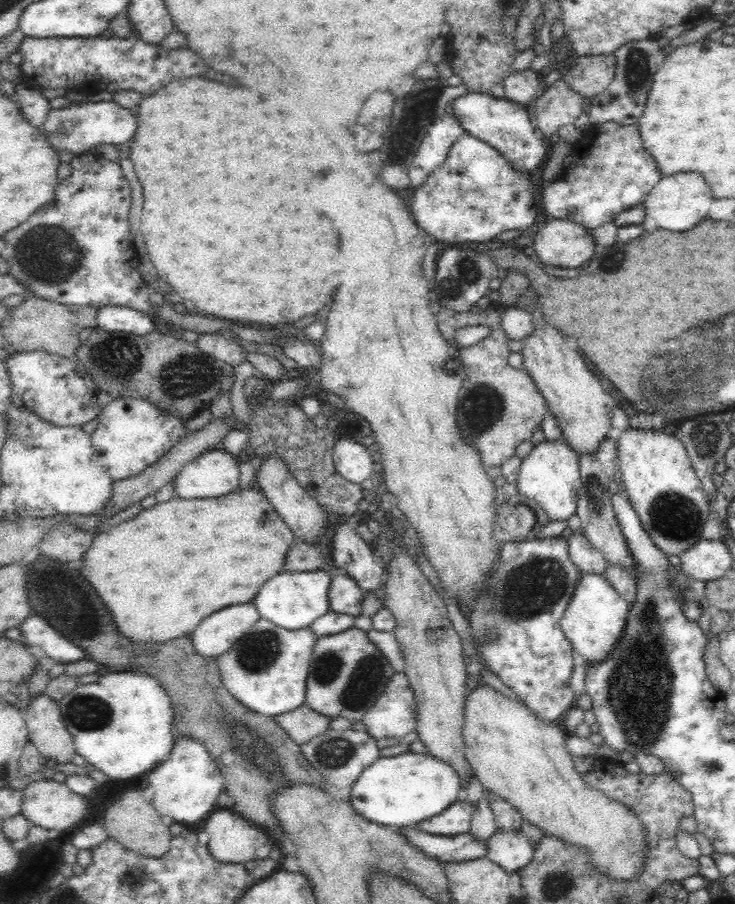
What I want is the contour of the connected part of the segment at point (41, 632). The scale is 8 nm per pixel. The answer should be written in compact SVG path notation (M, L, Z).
M32 611L18 627L26 639L26 645L39 646L46 656L57 662L57 669L87 658L82 648L66 639L59 630L56 630L37 612Z

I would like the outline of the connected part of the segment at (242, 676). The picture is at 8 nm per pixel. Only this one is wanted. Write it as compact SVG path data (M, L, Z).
M259 618L240 639L218 658L217 666L223 686L245 708L274 717L305 705L307 675L317 635L309 627L286 630Z

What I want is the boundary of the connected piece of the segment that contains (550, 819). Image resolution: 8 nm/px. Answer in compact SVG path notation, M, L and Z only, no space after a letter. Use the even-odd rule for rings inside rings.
M479 684L473 690L467 690L465 700L465 755L474 777L483 789L507 800L523 818L543 830L545 834L551 834L570 844L583 846L589 852L595 868L606 876L632 881L636 872L640 872L645 865L642 863L646 851L640 821L622 803L616 803L616 799L608 799L608 796L589 788L588 784L582 781L580 773L572 763L573 756L568 753L566 747L566 738L569 734L556 723L541 722L526 706L487 685Z

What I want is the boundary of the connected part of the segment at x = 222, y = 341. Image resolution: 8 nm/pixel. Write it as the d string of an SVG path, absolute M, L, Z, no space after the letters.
M220 333L199 334L193 343L200 352L230 364L232 367L242 364L246 360L244 349L231 339L225 338Z

